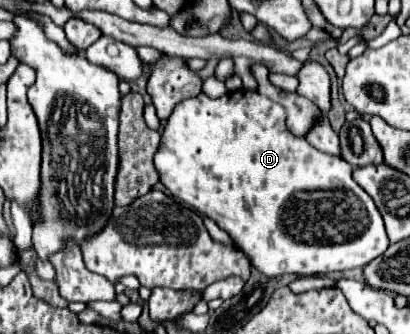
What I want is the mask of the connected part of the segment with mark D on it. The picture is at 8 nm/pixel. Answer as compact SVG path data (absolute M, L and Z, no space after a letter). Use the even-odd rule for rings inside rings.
M236 90L236 92L226 92L220 98L210 98L204 92L200 92L194 98L186 98L182 100L174 112L170 114L164 130L162 130L162 142L160 148L154 156L154 166L160 174L160 182L170 190L173 198L192 208L202 216L207 216L210 220L214 220L222 230L228 232L228 236L234 240L236 248L240 252L246 254L246 258L250 260L250 264L260 270L262 274L274 278L280 274L296 274L296 276L312 276L312 274L330 274L330 272L338 272L338 270L350 270L350 268L362 268L368 262L372 262L376 256L384 254L384 250L390 246L390 240L386 236L384 230L384 222L382 216L374 204L374 200L356 184L356 180L352 180L352 166L346 164L346 160L342 160L340 156L332 156L326 152L316 150L314 146L310 146L306 142L306 138L302 136L294 136L288 128L286 128L286 112L280 104L272 102L270 98L252 92L252 90Z

